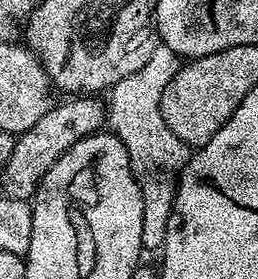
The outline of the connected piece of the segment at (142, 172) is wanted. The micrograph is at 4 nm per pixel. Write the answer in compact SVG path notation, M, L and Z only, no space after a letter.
M160 42L148 58L147 64L139 71L113 83L108 94L110 98L106 100L107 127L124 144L125 151L128 152L129 166L132 168L137 187L140 188L143 203L141 244L148 252L161 249L174 207L178 179L189 161L189 147L165 124L159 106L164 88L181 65L182 60L178 54Z

